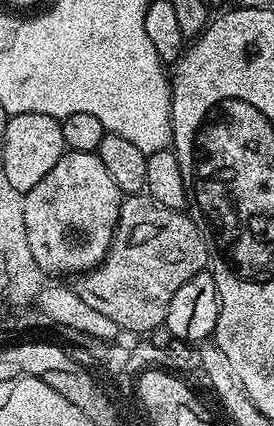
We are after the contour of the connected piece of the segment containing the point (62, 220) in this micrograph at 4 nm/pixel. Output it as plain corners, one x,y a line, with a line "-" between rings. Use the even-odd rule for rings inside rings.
66,152
31,187
31,191
25,194
25,226
27,227
27,243
31,247
31,255
35,255
35,263
46,274
52,273
73,273
80,275
90,269
96,269
109,249
113,245
113,233
117,229
117,220
123,194
120,187
107,175
107,167
103,167
101,160
97,158
96,153
75,153

